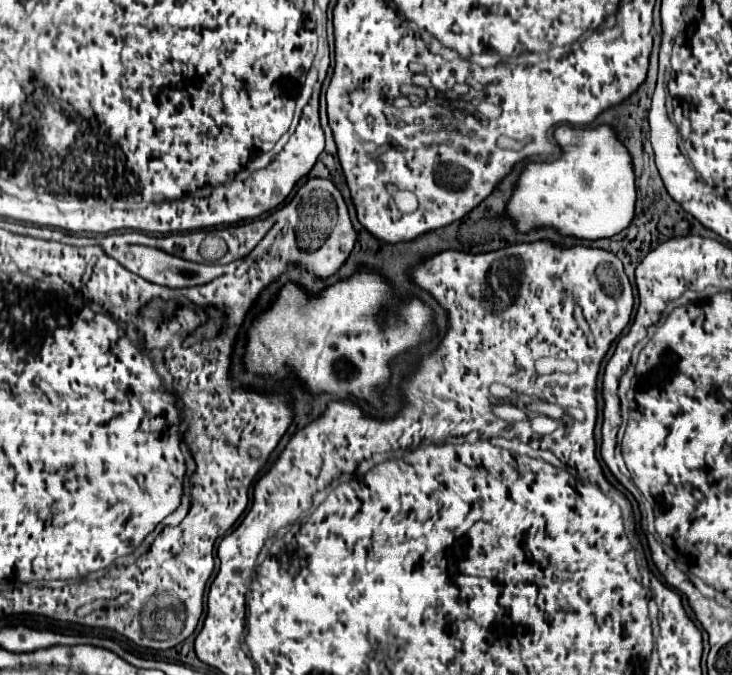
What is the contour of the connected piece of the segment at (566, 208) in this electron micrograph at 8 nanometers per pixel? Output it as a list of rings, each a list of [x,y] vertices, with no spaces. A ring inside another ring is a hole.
[[[568,125],[556,129],[556,141],[562,145],[562,157],[550,163],[528,163],[520,175],[514,195],[508,201],[508,215],[516,221],[518,231],[528,233],[534,227],[556,227],[562,235],[574,235],[580,239],[602,239],[612,237],[626,229],[634,217],[636,187],[632,161],[626,147],[616,139],[608,125],[596,129],[576,131]]]

